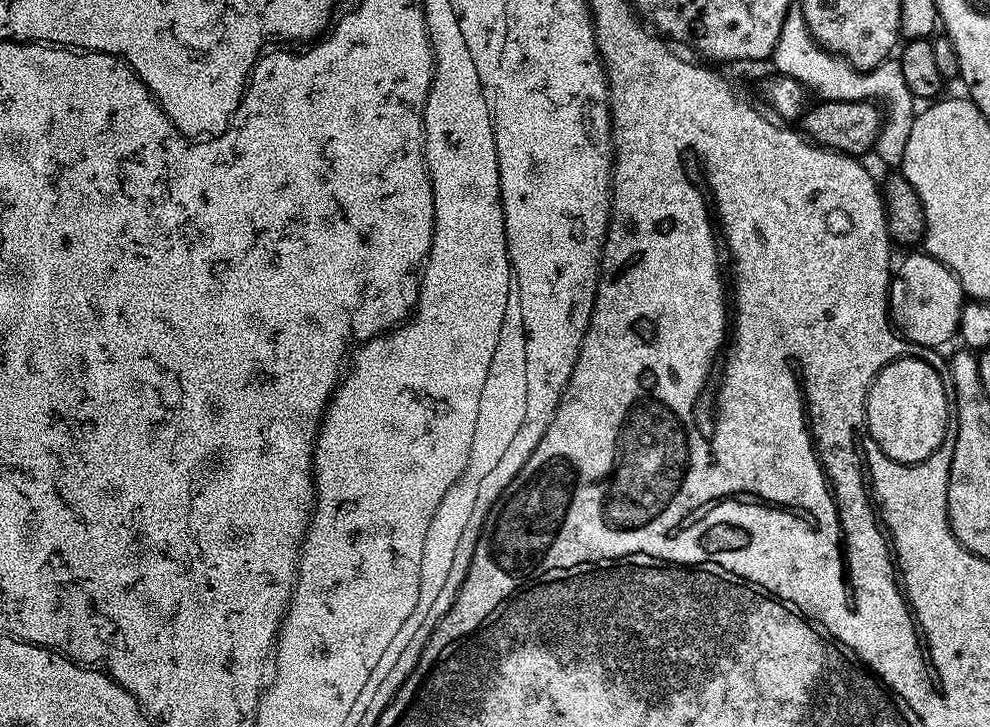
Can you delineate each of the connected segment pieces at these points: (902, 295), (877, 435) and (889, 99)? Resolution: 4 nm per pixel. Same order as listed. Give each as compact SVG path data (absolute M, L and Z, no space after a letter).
M925 252L910 255L891 281L889 307L898 316L909 338L920 346L940 346L957 333L964 302L960 280L952 271Z
M912 356L897 358L885 363L868 388L865 427L872 441L892 461L918 464L947 439L950 400L945 381L943 384L939 374L926 361Z
M799 10L789 11L782 22L782 32L778 34L778 42L770 57L775 71L781 76L794 78L803 88L808 89L813 97L820 100L871 100L882 105L884 125L876 138L875 155L880 155L888 164L899 165L904 159L906 138L909 137L910 126L918 111L914 106L914 98L906 86L906 78L902 78L899 59L889 58L874 66L868 72L861 72L852 67L841 56L826 52L806 26L804 16Z

